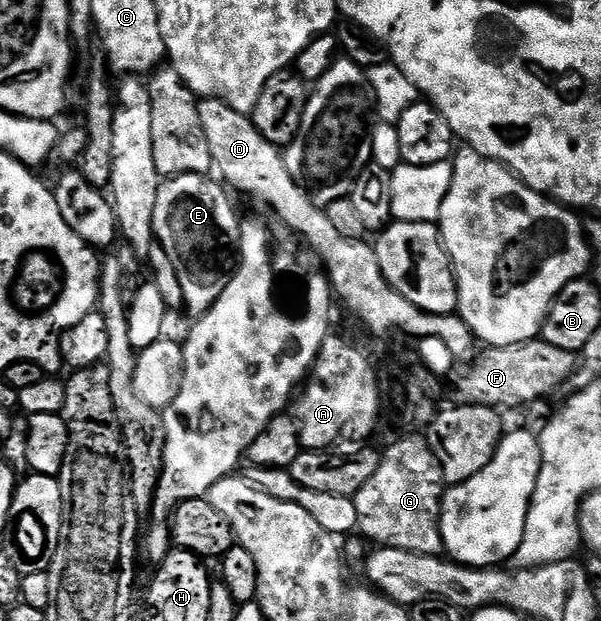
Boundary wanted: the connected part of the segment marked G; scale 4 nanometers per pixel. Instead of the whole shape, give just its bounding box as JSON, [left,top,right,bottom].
[354,434,446,556]

